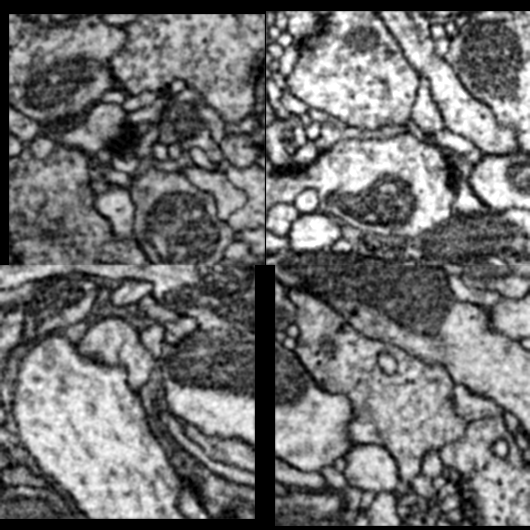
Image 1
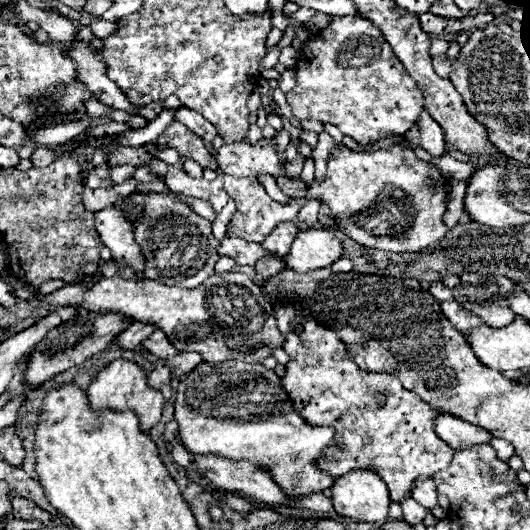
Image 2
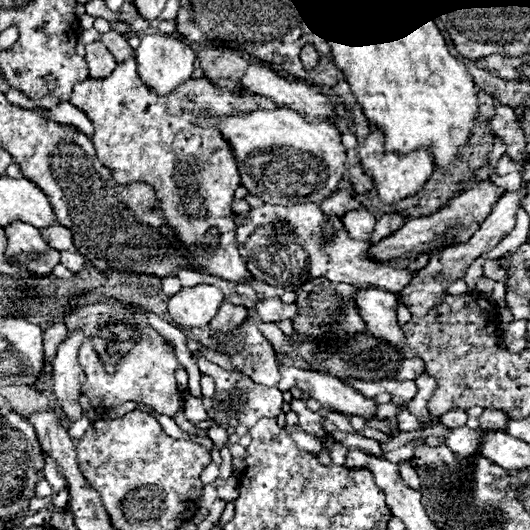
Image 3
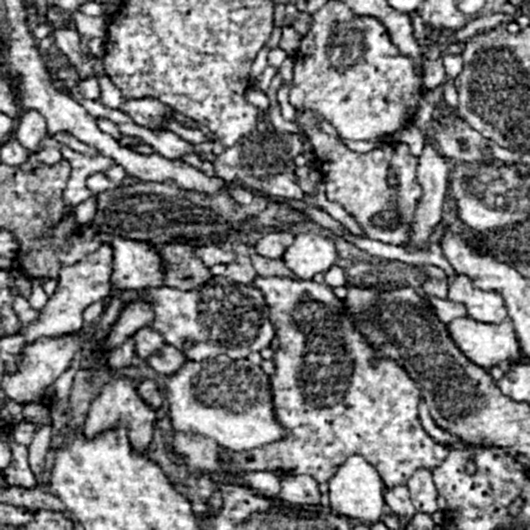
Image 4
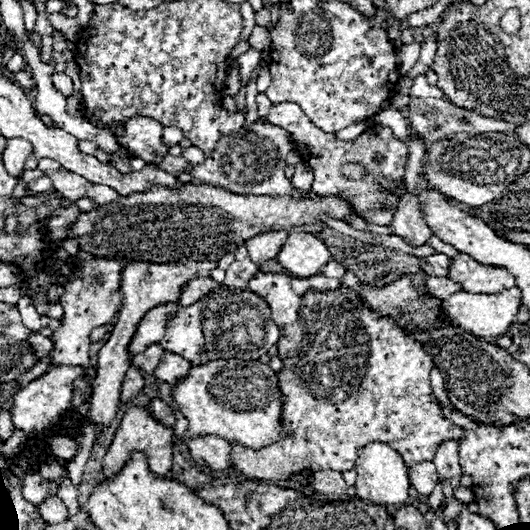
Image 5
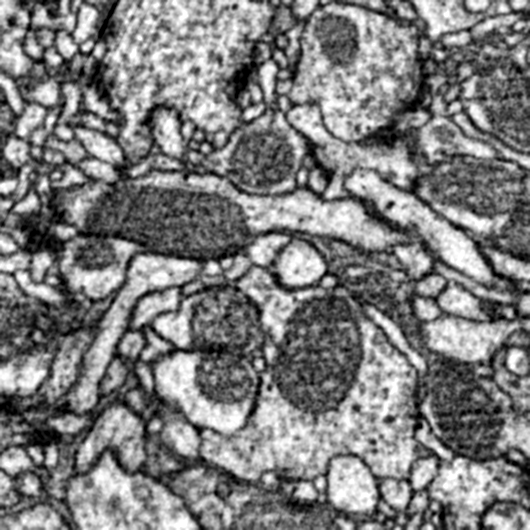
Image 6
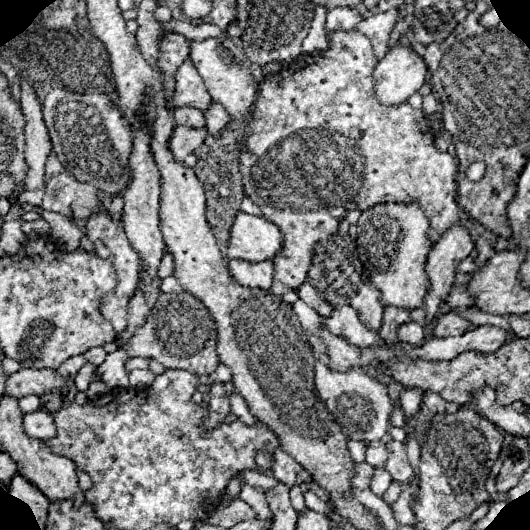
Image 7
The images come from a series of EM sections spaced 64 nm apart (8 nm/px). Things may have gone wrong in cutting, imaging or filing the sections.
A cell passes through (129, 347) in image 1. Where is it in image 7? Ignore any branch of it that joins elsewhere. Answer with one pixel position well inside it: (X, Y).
(497, 289)

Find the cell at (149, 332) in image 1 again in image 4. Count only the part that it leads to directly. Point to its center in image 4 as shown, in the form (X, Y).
(149, 391)

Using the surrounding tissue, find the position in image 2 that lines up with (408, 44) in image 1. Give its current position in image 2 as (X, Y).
(411, 58)

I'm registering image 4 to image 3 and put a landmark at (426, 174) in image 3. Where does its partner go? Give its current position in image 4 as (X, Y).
(90, 398)

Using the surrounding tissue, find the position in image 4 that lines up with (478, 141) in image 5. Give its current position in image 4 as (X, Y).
(492, 169)

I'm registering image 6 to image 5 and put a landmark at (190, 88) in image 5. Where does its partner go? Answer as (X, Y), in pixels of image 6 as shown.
(213, 80)

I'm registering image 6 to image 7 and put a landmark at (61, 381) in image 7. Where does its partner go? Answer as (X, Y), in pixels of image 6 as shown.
(285, 31)

